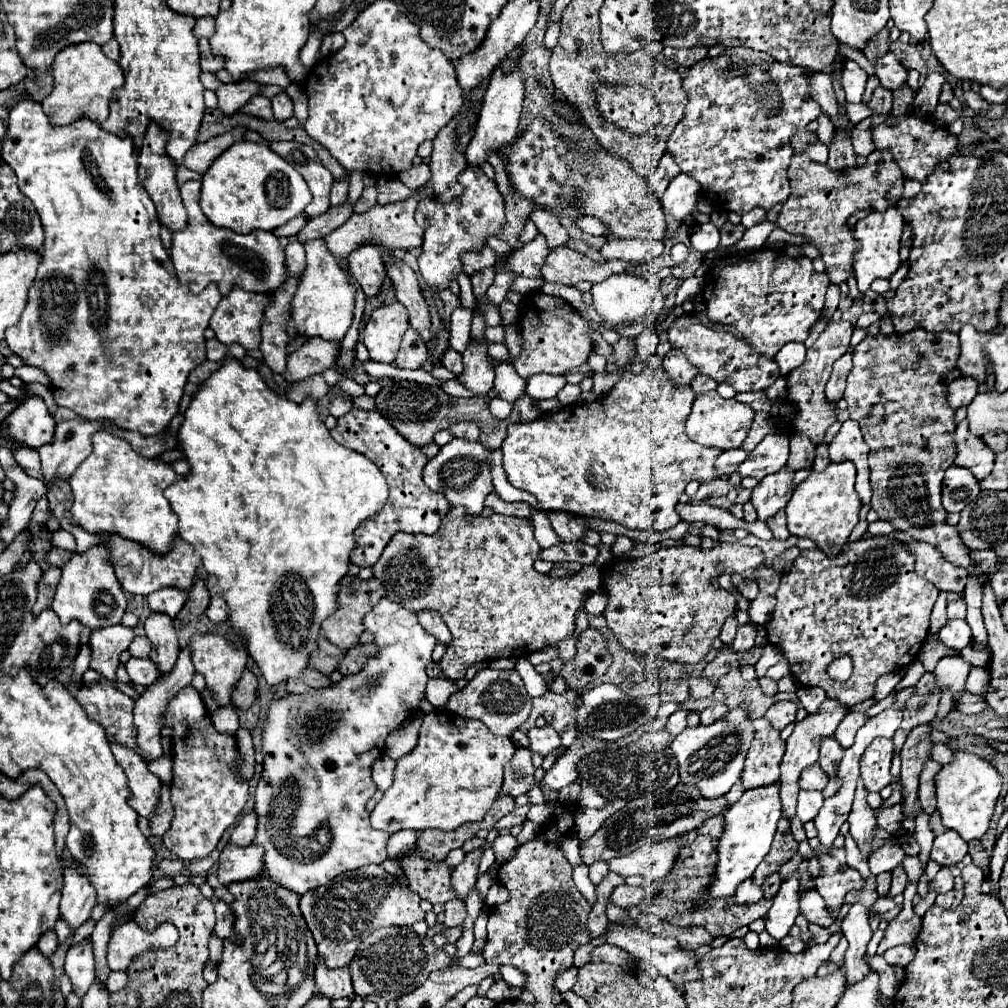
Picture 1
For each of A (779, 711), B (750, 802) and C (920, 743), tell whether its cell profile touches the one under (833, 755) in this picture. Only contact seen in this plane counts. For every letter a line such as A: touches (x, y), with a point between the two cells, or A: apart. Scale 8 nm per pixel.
A: apart
B: apart
C: apart

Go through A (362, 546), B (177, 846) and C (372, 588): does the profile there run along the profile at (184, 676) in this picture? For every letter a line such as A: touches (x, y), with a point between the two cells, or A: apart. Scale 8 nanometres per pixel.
A: apart
B: touches (167, 704)
C: apart

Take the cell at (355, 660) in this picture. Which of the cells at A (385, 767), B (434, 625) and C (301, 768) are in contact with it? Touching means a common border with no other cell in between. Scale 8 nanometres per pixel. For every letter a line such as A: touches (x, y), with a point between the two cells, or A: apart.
A: apart
B: apart
C: touches (364, 661)

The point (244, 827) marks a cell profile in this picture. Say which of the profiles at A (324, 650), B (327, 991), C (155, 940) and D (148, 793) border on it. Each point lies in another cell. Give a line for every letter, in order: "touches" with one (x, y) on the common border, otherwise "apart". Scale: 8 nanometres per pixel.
A: apart
B: apart
C: apart
D: apart

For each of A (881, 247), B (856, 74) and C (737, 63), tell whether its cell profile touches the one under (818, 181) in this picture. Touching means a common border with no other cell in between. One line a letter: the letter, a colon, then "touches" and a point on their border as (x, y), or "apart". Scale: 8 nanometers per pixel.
A: touches (857, 248)
B: apart
C: touches (788, 179)

